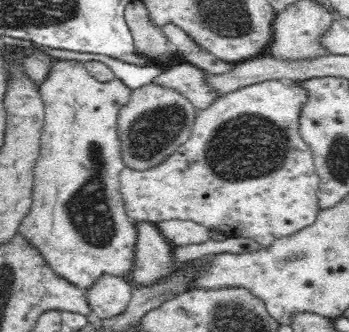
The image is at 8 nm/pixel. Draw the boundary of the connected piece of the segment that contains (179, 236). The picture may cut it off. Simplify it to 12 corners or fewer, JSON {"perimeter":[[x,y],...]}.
{"perimeter":[[194,221],[155,223],[172,248],[210,240],[209,229]]}

